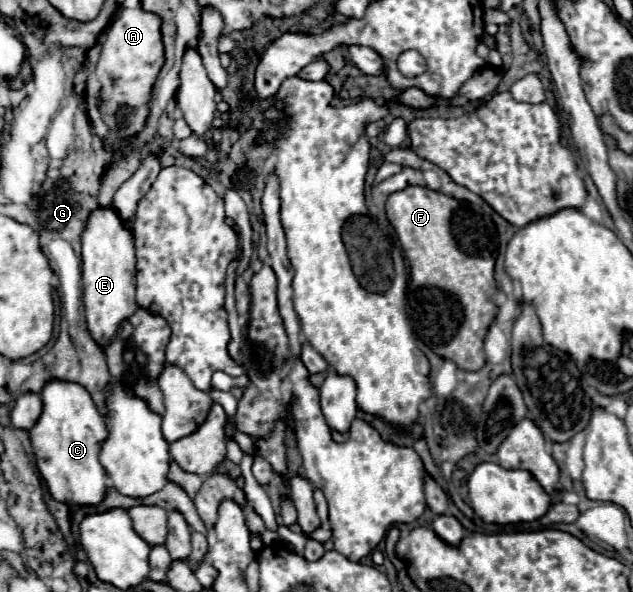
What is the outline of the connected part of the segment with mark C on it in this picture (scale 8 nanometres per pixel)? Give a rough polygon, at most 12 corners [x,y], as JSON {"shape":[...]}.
{"shape":[[49,382],[29,430],[53,500],[97,506],[105,418],[81,386]]}

